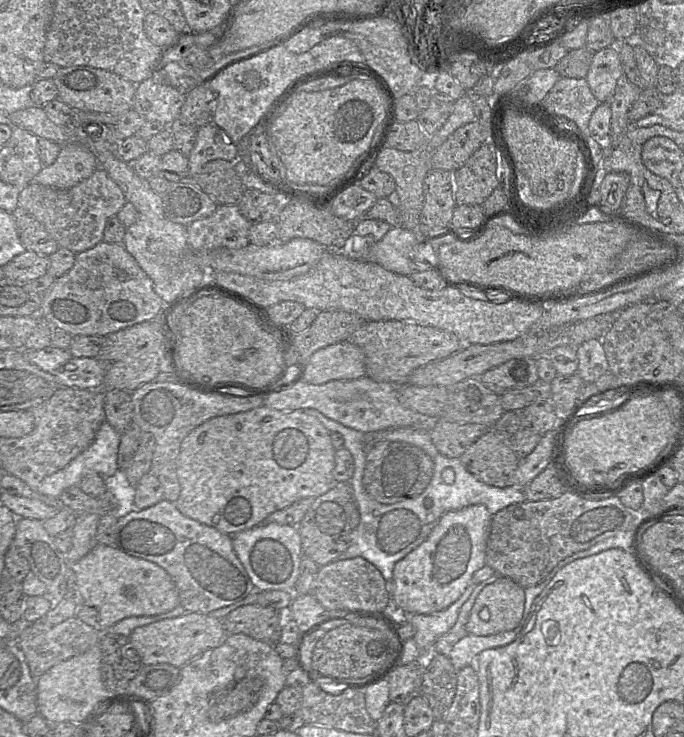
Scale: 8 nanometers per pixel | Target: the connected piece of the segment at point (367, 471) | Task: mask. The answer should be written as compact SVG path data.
M400 441L376 443L366 456L362 484L366 493L381 504L395 504L420 495L431 482L433 459L421 448Z

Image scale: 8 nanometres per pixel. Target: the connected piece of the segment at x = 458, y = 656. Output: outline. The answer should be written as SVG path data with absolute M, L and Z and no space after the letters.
M522 624L513 630L489 636L468 634L447 651L447 656L457 672L466 666L473 665L483 650L506 646L513 642L521 629Z

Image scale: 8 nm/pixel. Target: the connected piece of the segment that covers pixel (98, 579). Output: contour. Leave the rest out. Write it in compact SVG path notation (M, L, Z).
M98 544L70 566L75 576L76 596L81 603L95 608L104 630L132 616L156 616L180 605L178 589L160 566L132 557L115 546Z

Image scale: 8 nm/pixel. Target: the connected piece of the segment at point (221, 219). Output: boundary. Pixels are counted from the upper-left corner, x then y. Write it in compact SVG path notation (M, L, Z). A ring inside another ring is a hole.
M218 205L210 216L186 227L188 244L196 252L244 248L249 244L248 231L251 225L240 213L238 205Z

